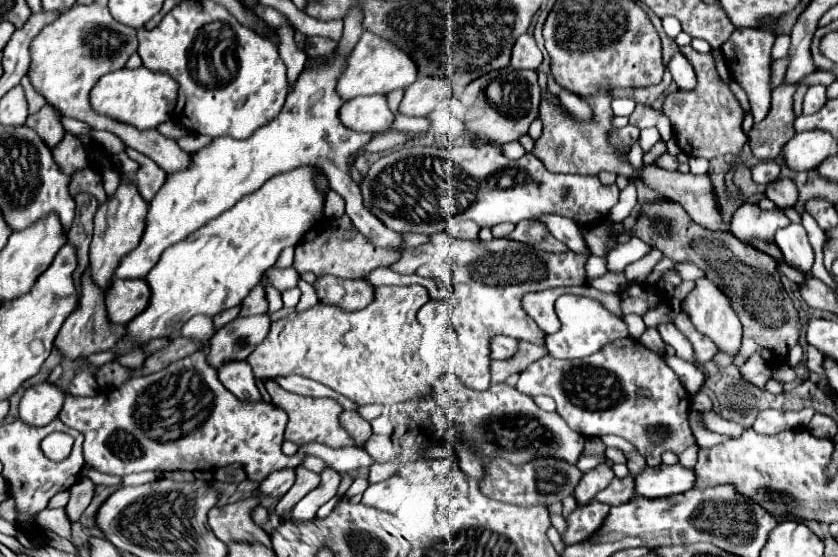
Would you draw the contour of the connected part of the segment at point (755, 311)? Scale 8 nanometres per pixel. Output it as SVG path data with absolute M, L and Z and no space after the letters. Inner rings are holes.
M670 200L658 204L646 204L642 208L642 216L638 224L634 226L634 232L624 234L622 242L632 236L642 238L646 244L658 248L660 252L664 252L666 258L674 262L696 264L704 272L704 276L728 296L744 328L742 346L734 358L736 368L740 368L740 364L744 364L752 354L762 354L762 360L766 360L770 366L778 366L788 360L790 348L798 344L802 322L790 296L786 294L780 282L780 274L772 256L732 238L728 232L720 232L720 230L712 232L702 228L700 224L692 222L692 218L684 212L684 208L680 208L680 204ZM654 216L660 216L668 224L666 234L658 234L652 228Z

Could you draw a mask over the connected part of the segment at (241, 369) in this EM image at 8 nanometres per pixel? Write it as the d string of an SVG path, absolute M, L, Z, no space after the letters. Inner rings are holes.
M230 360L222 364L218 370L218 378L238 398L260 400L260 392L254 384L254 372L246 364L246 360Z

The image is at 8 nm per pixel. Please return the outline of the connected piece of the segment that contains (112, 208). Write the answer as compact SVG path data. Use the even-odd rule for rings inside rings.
M120 184L116 194L106 200L96 212L94 218L94 238L90 244L90 268L92 268L92 278L96 284L106 290L110 280L112 280L112 268L120 262L124 254L136 248L140 242L140 236L144 232L144 220L146 220L148 204L142 200L142 196L136 192L134 184Z

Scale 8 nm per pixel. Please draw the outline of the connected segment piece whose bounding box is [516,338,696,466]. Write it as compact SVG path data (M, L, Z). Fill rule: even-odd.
M616 340L606 344L600 352L584 358L584 360L558 360L552 356L544 356L530 364L524 372L520 372L516 388L528 396L536 394L546 394L556 400L556 410L558 414L566 420L566 424L576 432L576 430L596 430L596 434L582 434L582 436L606 436L606 434L616 434L626 438L640 456L646 458L648 466L658 466L662 452L670 450L674 454L682 454L686 448L696 444L696 438L688 426L688 410L690 410L690 398L688 392L684 390L680 378L674 374L674 370L664 362L664 358L642 346L638 340ZM650 424L664 424L672 430L672 438L664 440L662 444L654 446L648 442L644 436L644 428Z

